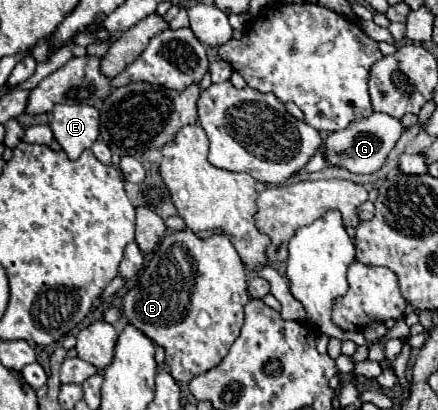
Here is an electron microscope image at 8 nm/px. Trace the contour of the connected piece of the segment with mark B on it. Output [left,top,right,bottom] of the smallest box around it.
[120,228,250,382]

